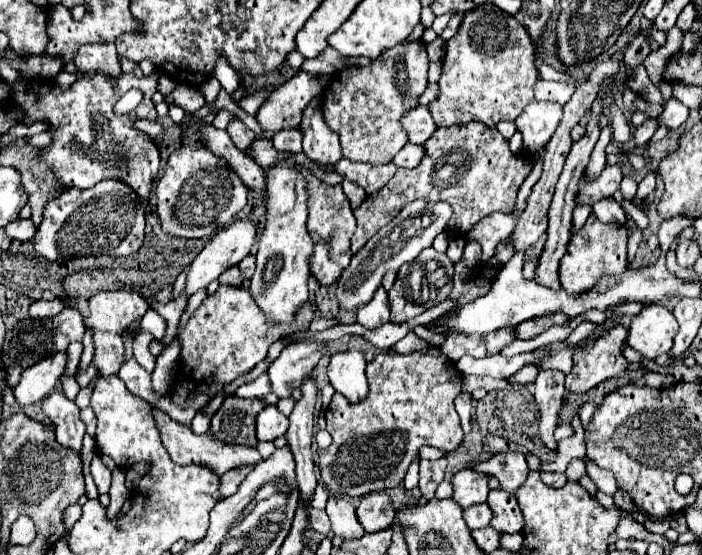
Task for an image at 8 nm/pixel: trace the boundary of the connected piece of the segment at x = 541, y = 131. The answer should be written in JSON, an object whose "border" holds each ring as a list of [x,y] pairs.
{"border":[[[533,101],[515,119],[517,129],[523,133],[523,141],[525,141],[525,151],[527,153],[539,153],[547,145],[547,141],[551,139],[551,133],[559,125],[561,109],[563,107],[559,103]]]}

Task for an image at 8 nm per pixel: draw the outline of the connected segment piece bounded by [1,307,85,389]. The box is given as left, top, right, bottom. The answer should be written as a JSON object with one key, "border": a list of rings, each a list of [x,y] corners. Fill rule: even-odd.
{"border":[[[65,307],[59,315],[51,317],[51,319],[33,319],[27,317],[23,321],[19,321],[13,329],[7,331],[5,335],[5,343],[3,343],[3,371],[5,371],[5,385],[9,389],[13,389],[19,383],[19,377],[23,373],[23,369],[43,361],[43,357],[51,355],[53,351],[65,351],[67,345],[71,341],[81,341],[85,335],[85,325],[83,319],[79,315],[77,309]]]}

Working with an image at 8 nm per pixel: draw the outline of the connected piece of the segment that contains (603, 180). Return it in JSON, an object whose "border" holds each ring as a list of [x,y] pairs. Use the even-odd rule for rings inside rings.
{"border":[[[607,165],[597,179],[587,179],[585,175],[579,181],[577,191],[577,205],[593,205],[601,199],[613,197],[613,193],[619,189],[619,183],[623,179],[619,165]]]}

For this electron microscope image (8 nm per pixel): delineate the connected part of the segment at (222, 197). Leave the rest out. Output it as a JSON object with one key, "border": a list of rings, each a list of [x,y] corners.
{"border":[[[179,147],[167,159],[165,171],[157,181],[157,217],[161,229],[175,237],[207,239],[233,221],[247,203],[247,187],[237,173],[205,147]]]}

